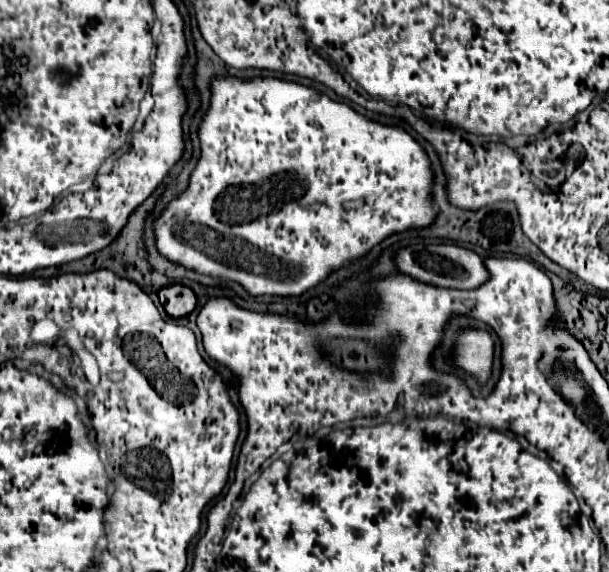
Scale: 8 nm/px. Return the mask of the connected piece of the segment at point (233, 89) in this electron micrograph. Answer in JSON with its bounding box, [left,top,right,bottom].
[154,76,438,298]

